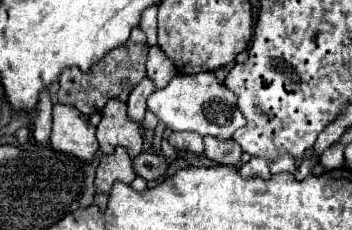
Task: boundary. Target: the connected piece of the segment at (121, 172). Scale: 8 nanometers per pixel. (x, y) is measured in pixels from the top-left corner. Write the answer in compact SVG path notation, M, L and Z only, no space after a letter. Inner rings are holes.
M117 148L115 154L109 156L101 156L101 162L97 166L97 178L95 178L95 186L97 186L97 194L95 194L95 204L99 206L99 210L103 212L107 208L107 200L109 200L109 190L113 186L113 182L125 182L131 184L135 180L135 172L133 172L133 162L127 154L125 148Z

